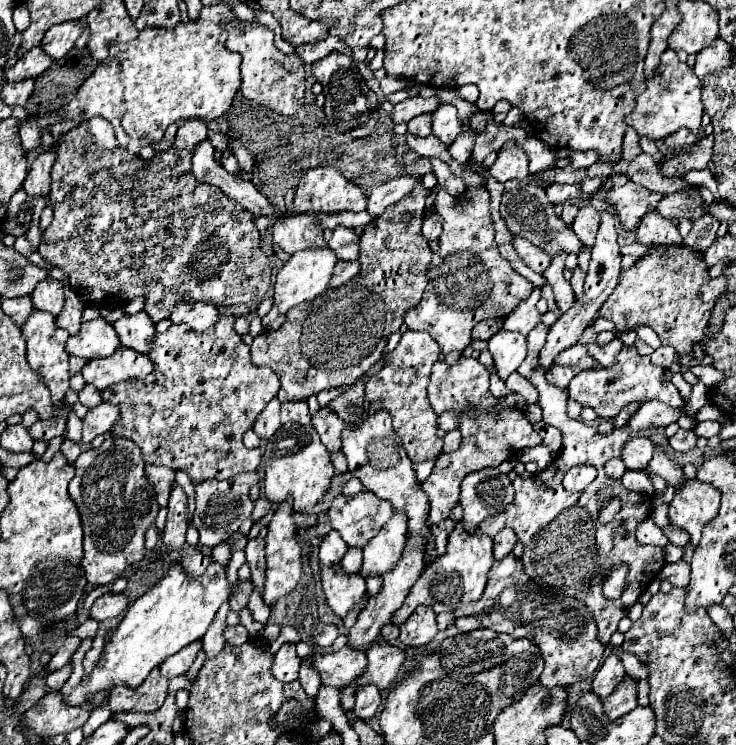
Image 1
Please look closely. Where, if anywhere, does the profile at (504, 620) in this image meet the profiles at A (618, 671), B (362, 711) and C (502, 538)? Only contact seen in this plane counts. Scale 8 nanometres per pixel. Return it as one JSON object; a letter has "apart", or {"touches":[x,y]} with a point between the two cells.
{"A":{"touches":[600,665]},"B":"apart","C":{"touches":[504,557]}}

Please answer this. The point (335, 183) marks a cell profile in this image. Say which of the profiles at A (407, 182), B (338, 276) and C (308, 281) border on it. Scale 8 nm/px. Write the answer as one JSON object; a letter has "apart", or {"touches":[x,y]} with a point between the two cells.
{"A":{"touches":[365,198]},"B":"apart","C":"apart"}

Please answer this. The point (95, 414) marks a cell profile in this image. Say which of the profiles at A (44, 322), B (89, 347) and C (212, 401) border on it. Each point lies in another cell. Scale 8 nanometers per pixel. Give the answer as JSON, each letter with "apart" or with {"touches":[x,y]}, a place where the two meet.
{"A":{"touches":[82,430]},"B":"apart","C":{"touches":[118,413]}}

